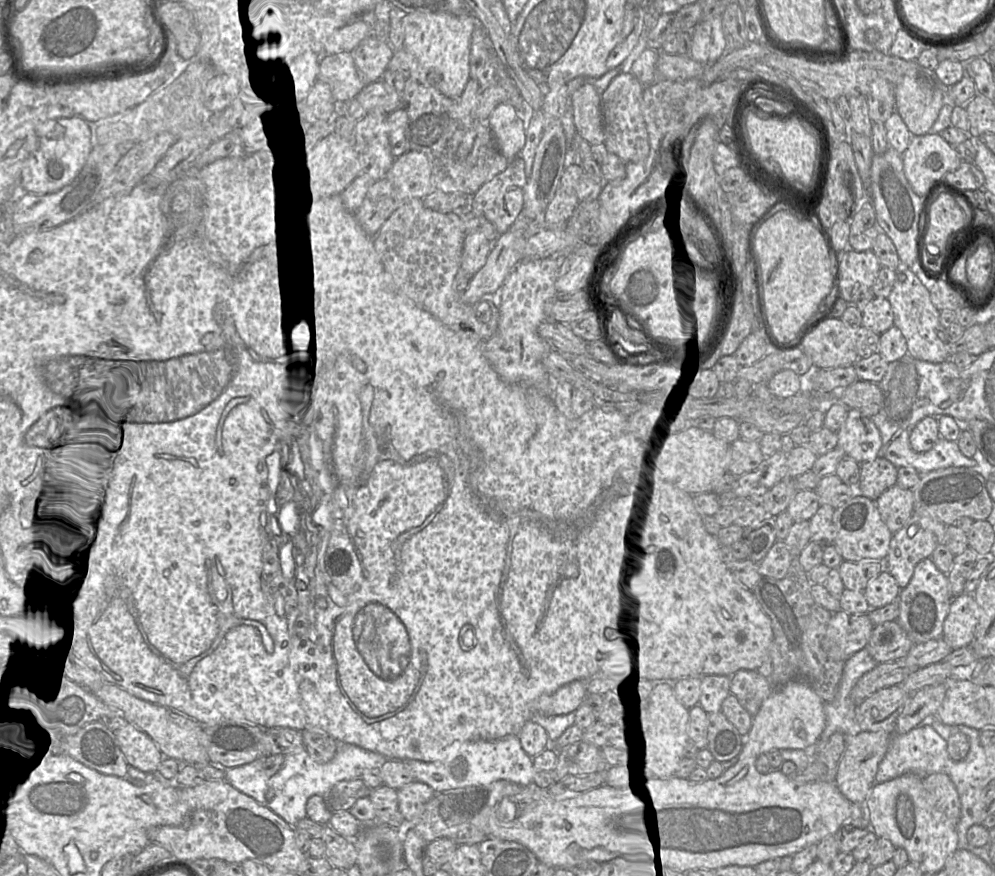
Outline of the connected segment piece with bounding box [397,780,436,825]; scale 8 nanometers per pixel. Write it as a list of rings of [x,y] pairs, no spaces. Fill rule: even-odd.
[[[414,780],[397,790],[398,807],[406,824],[416,821],[419,811],[436,792],[427,784]]]

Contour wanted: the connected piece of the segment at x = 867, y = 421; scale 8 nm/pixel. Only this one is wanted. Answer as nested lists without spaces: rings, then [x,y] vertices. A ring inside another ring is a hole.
[[[848,410],[847,417],[836,434],[837,447],[844,452],[845,457],[859,464],[875,460],[881,455],[882,438],[879,429],[872,418],[866,417],[857,410]]]

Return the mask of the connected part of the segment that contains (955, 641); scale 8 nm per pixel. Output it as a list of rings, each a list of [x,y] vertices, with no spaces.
[[[973,595],[953,598],[944,621],[941,639],[952,650],[970,645],[978,619],[979,608]]]

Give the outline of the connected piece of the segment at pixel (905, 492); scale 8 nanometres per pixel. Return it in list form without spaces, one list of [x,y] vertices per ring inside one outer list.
[[[898,485],[884,491],[875,503],[882,520],[893,534],[900,530],[914,513],[912,490]]]

